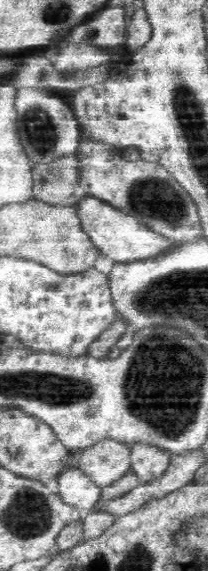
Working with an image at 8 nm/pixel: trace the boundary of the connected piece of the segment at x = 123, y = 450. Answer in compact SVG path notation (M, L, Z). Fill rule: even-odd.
M105 438L75 454L75 467L97 487L104 488L132 472L131 452L129 444Z

